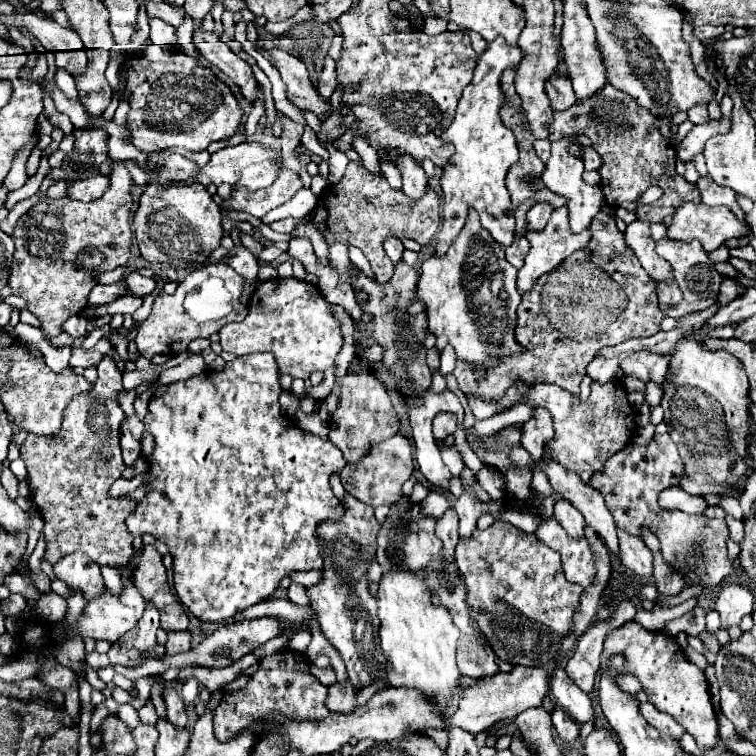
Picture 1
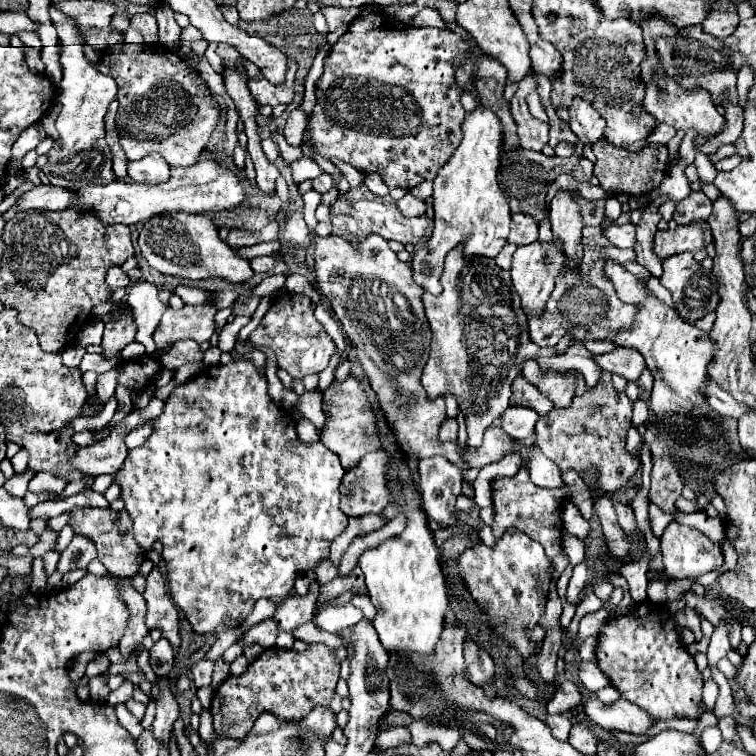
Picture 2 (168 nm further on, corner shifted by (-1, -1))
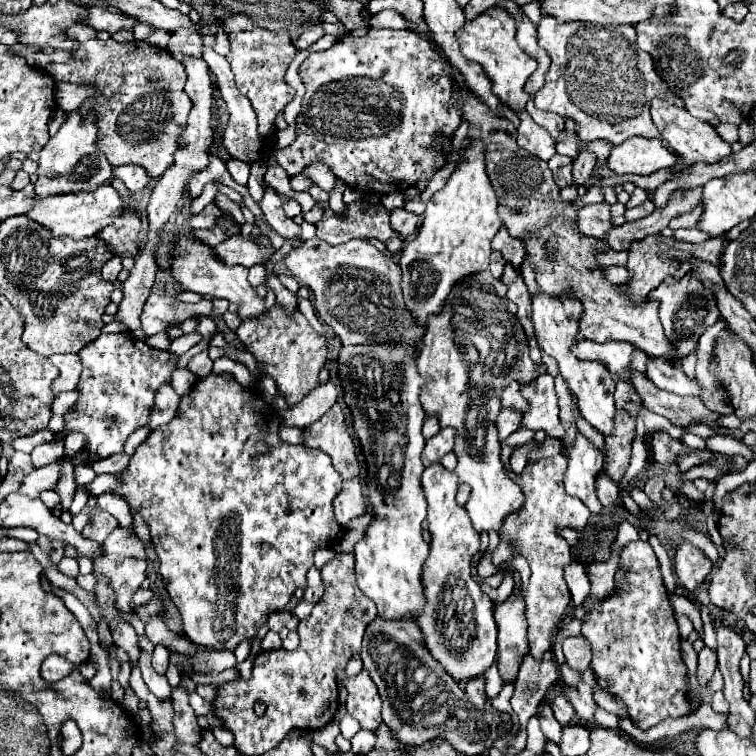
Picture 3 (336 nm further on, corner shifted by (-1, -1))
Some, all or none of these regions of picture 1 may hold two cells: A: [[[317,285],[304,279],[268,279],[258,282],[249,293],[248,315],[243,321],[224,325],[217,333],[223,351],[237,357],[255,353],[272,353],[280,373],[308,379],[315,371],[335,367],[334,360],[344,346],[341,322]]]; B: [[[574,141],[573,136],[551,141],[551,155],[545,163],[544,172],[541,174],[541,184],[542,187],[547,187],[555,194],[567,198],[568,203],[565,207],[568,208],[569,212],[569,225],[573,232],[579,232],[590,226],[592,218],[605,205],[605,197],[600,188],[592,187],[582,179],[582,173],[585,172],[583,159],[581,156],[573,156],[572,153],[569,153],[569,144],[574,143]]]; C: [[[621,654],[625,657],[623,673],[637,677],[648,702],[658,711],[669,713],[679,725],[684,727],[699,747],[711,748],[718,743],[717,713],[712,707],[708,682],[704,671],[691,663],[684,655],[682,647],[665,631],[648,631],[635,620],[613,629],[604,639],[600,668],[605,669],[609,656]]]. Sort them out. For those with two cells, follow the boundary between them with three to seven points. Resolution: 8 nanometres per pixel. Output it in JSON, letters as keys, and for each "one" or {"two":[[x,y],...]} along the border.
{"A":"one","B":"one","C":"one"}

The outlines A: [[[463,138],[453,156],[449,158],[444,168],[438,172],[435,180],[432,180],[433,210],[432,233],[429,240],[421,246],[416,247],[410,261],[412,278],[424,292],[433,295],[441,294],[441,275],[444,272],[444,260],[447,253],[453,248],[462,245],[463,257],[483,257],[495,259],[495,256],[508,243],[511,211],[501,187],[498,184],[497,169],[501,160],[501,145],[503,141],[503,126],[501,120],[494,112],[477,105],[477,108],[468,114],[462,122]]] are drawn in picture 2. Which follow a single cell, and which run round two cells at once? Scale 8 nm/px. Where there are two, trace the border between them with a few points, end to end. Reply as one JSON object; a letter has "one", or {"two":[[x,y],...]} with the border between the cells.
{"A":"one"}

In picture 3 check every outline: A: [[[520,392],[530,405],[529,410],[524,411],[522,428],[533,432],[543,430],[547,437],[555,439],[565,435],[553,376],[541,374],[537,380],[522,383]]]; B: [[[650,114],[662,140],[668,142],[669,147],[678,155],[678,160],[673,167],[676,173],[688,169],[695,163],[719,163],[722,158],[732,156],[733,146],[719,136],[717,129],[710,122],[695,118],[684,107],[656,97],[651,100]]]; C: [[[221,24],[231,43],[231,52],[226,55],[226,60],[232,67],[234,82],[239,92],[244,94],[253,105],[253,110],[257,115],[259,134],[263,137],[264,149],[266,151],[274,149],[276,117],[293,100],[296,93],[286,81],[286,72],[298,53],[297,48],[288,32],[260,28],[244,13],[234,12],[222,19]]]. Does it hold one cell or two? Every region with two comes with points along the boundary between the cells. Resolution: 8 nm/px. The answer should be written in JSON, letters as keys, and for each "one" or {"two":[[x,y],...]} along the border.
{"A":"one","B":"one","C":"one"}

